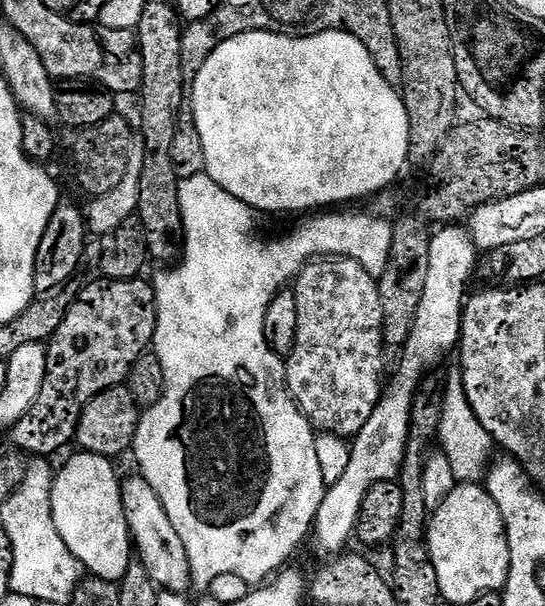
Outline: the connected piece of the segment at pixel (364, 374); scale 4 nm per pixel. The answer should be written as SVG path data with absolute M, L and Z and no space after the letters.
M319 260L304 266L293 289L295 347L285 358L287 388L316 431L354 439L377 408L385 387L378 281L356 262Z

